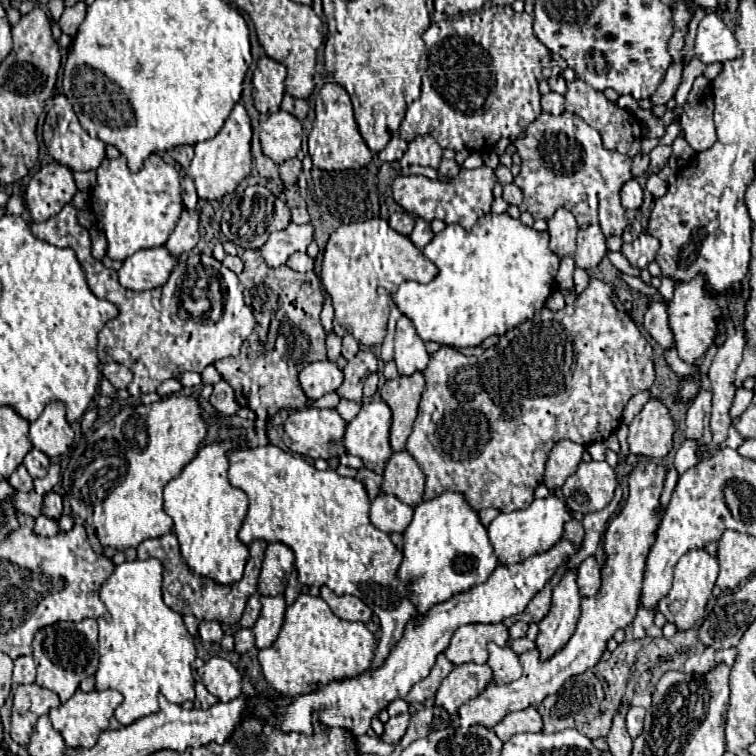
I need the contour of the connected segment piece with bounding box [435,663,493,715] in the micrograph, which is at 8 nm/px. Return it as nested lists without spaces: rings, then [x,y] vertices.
[[[465,663],[457,665],[441,683],[435,703],[443,707],[449,715],[455,715],[457,709],[471,697],[479,695],[485,685],[493,679],[491,667],[487,663]]]

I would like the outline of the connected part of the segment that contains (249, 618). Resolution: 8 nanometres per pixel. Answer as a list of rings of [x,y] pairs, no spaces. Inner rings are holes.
[[[255,593],[255,595],[251,595],[249,597],[249,601],[247,601],[247,607],[245,607],[245,613],[243,613],[243,617],[241,617],[241,625],[243,627],[253,627],[255,625],[255,621],[257,621],[257,617],[259,617],[259,613],[261,613],[261,603],[259,603],[259,593]]]

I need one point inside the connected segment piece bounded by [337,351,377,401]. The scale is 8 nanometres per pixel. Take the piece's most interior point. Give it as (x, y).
(364, 363)

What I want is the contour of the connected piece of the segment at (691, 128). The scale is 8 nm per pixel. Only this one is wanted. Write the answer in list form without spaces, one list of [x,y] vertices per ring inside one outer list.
[[[703,75],[695,79],[693,89],[683,105],[681,127],[685,141],[693,147],[695,153],[709,149],[715,141],[715,125],[713,125],[713,93],[711,81]]]

